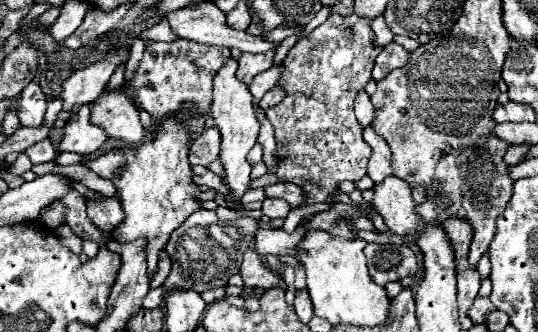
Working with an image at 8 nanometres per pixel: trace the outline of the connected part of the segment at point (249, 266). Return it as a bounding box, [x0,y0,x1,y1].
[241,238,287,290]

